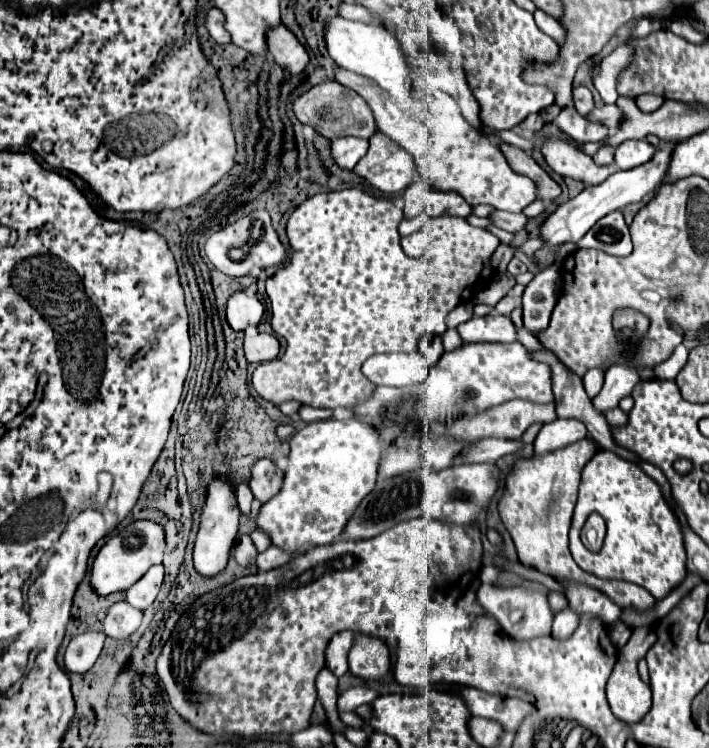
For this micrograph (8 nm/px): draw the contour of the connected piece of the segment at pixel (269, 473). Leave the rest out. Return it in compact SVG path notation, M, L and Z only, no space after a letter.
M263 458L259 460L253 468L251 468L251 480L249 480L249 488L253 492L253 496L259 502L267 502L271 500L277 492L279 492L279 468Z

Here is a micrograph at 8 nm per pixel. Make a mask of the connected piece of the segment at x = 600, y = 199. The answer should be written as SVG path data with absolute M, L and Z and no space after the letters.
M671 142L661 144L653 158L649 162L645 162L643 166L635 166L631 170L625 172L617 172L613 176L609 176L603 184L599 186L587 186L581 194L577 194L573 200L559 204L551 214L547 214L547 218L539 224L539 238L543 240L545 246L561 246L565 242L577 242L579 238L583 238L583 234L599 220L603 218L603 214L609 214L621 206L627 206L631 202L639 202L645 194L653 192L665 178L669 162L671 162L671 154L673 154L673 146Z

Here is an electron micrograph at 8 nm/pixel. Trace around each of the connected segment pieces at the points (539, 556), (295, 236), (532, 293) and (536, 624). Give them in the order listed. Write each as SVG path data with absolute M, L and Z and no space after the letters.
M591 436L553 450L549 454L533 454L531 458L521 458L515 462L511 472L505 478L505 492L499 500L499 516L511 534L519 562L525 566L533 566L543 574L551 574L555 578L573 578L577 582L587 582L587 586L605 592L617 606L635 606L639 610L653 608L655 598L637 584L625 580L605 580L581 570L571 552L569 552L569 526L575 508L579 474L583 466L595 454L595 446Z
M345 188L345 190L335 190L335 192L325 192L325 194L315 194L313 198L307 198L303 204L297 206L297 210L289 216L287 220L287 238L289 238L289 258L287 264L279 270L275 270L273 276L267 278L267 296L271 300L271 328L277 336L283 336L287 340L285 346L285 354L271 360L271 362L263 362L255 368L253 372L253 386L255 390L269 400L271 404L279 406L287 400L297 400L301 404L309 404L309 406L317 406L317 408L347 408L353 406L361 400L365 400L371 390L375 388L375 384L371 384L363 374L361 374L361 364L379 352L411 352L411 350L419 350L419 338L425 332L435 332L435 326L441 324L445 320L445 316L461 302L467 300L469 296L473 296L475 292L479 292L485 284L485 272L493 270L489 264L491 254L495 252L495 248L499 246L499 238L493 236L491 232L485 232L483 228L473 228L469 226L465 220L456 216L440 216L430 218L430 220L422 227L425 228L427 234L427 248L425 254L421 258L409 258L399 244L399 232L397 226L403 220L403 210L395 208L391 199L384 197L371 196L367 192L363 192L361 188Z
M557 266L539 270L535 278L525 286L523 292L523 324L535 336L549 326L549 316L555 306L555 278L559 276Z
M481 584L477 590L479 604L497 618L503 630L515 640L529 640L533 636L551 634L551 608L547 596L539 590L527 586L497 586L497 584Z

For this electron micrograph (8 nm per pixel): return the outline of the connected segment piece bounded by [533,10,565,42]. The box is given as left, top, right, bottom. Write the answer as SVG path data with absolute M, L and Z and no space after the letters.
M535 10L535 12L533 12L533 18L535 18L537 26L539 26L545 34L549 34L555 42L563 42L563 40L565 40L565 30L563 30L563 26L561 26L555 18L551 18L549 14L543 14L541 10Z

